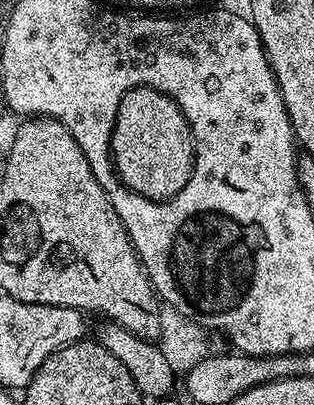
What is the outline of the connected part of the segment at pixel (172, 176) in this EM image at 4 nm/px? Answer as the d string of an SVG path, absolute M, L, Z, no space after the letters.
M154 87L128 90L119 102L111 133L113 170L130 190L166 203L173 200L192 176L195 139L176 101Z

